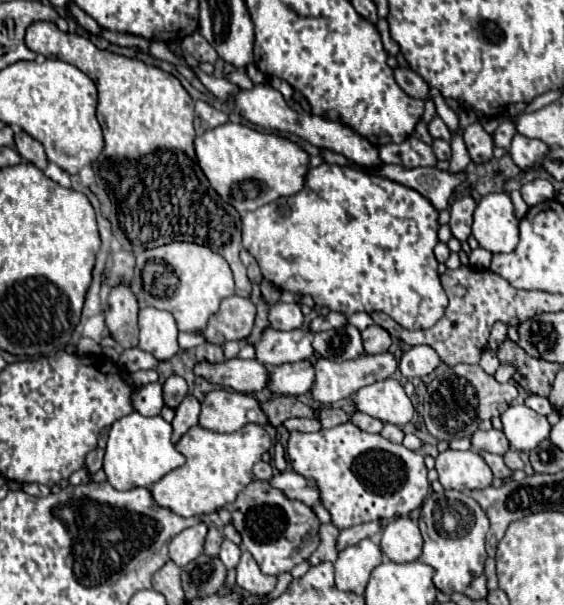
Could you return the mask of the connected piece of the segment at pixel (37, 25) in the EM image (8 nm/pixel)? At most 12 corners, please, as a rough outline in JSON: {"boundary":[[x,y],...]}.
{"boundary":[[33,22],[27,46],[97,86],[93,164],[135,254],[199,242],[235,292],[241,218],[195,156],[181,82]]}

